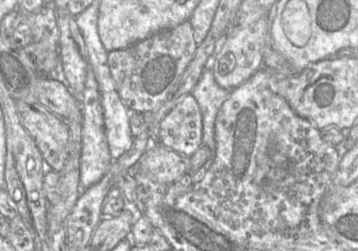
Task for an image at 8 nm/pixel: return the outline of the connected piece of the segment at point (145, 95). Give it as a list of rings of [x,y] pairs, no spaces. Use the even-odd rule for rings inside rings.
[[[189,20],[174,28],[161,30],[131,46],[108,52],[108,66],[115,89],[130,110],[149,113],[159,108],[191,61],[197,43]]]

